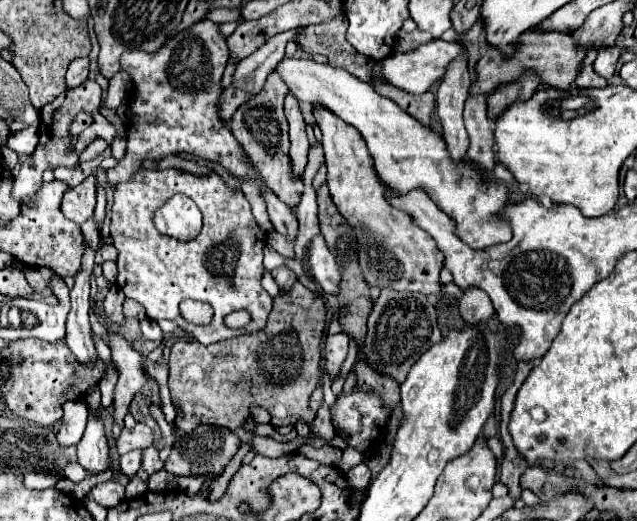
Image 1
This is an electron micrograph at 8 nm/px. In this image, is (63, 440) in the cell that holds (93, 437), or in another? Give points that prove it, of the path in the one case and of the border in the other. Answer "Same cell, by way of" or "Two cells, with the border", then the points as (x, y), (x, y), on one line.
Two cells, with the border (75, 446), (80, 442), (80, 439), (82, 439), (90, 416), (90, 409), (87, 408), (87, 403), (84, 399)

